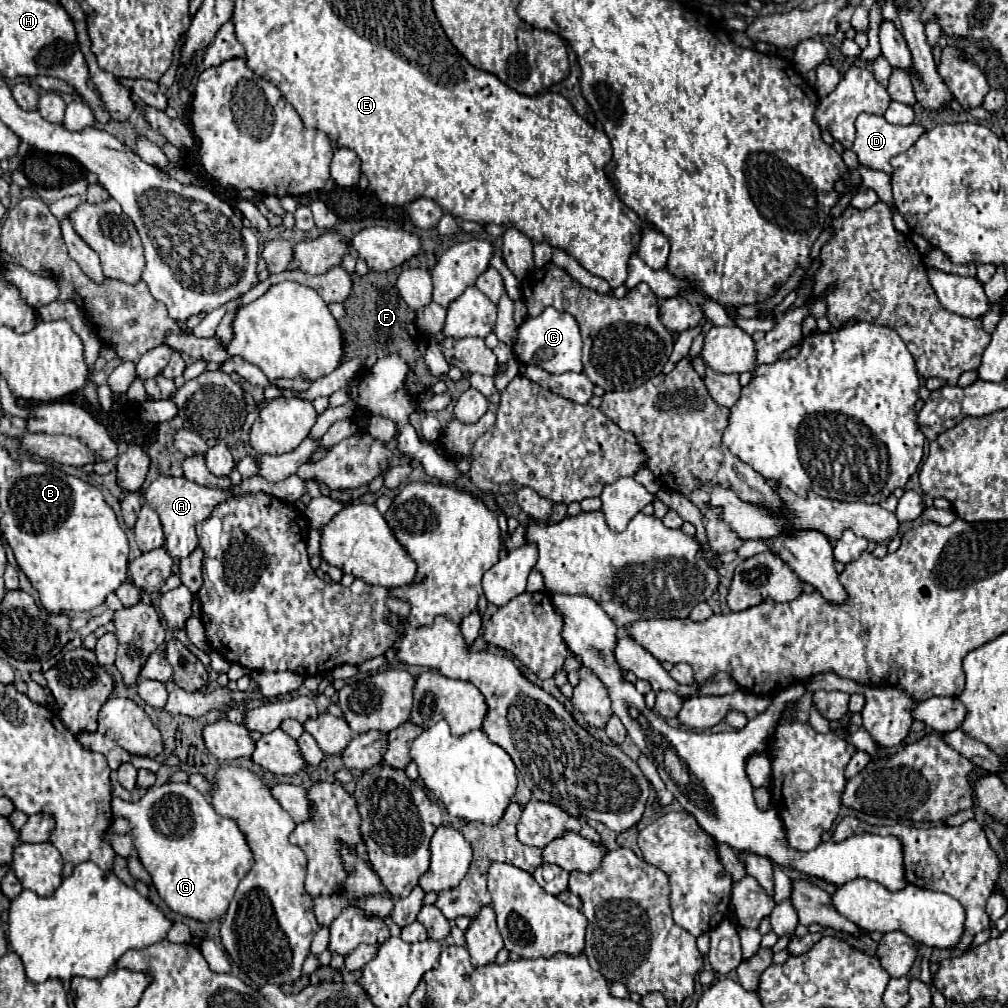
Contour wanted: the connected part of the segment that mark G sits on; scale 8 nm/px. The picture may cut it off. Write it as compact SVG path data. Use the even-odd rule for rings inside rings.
M166 783L160 787L150 787L138 803L124 803L122 815L130 821L138 857L150 873L152 883L166 905L172 911L196 921L220 919L230 905L240 879L252 867L252 851L236 821L218 815L206 797L198 793L190 783Z

